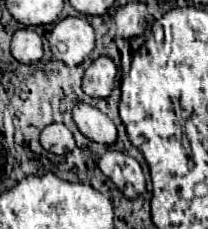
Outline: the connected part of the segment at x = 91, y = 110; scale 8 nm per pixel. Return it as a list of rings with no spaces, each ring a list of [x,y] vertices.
[[[78,102],[74,106],[72,114],[74,114],[74,122],[76,122],[78,130],[86,138],[90,138],[92,142],[100,142],[100,144],[106,144],[106,146],[116,142],[118,132],[116,132],[114,122],[104,112],[100,112],[98,108],[84,104],[84,102]]]

